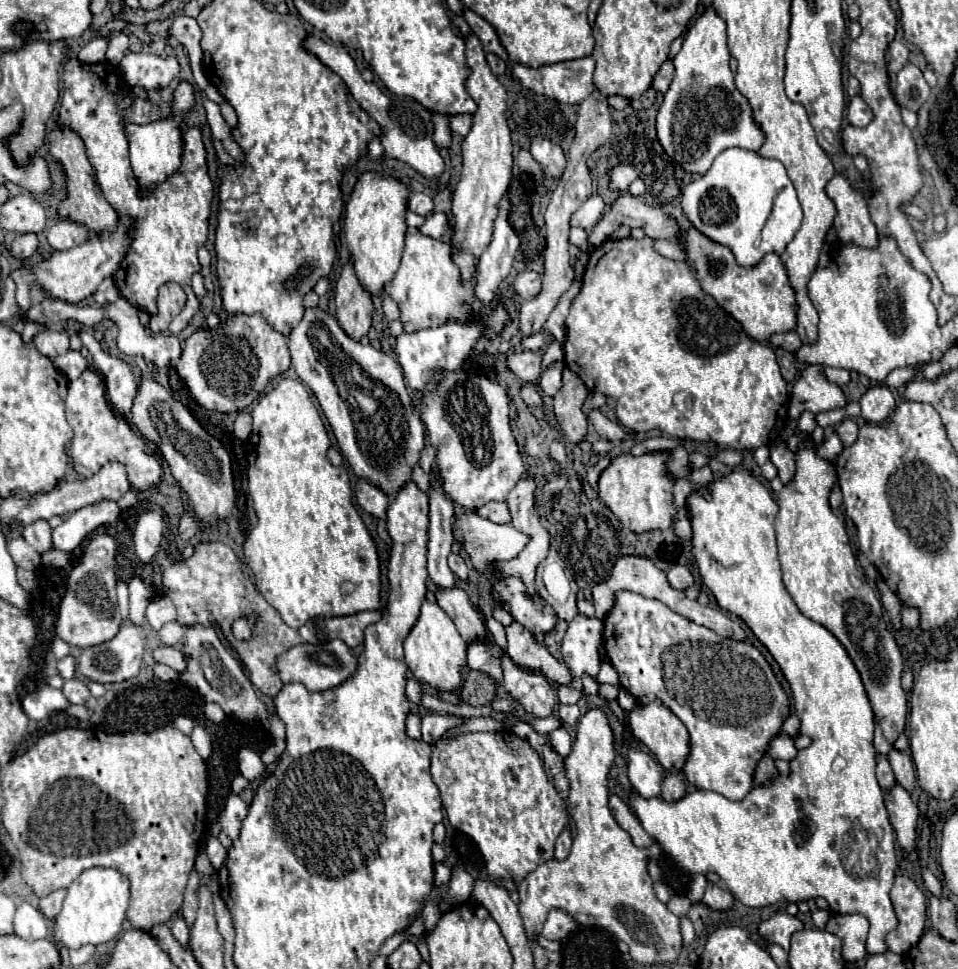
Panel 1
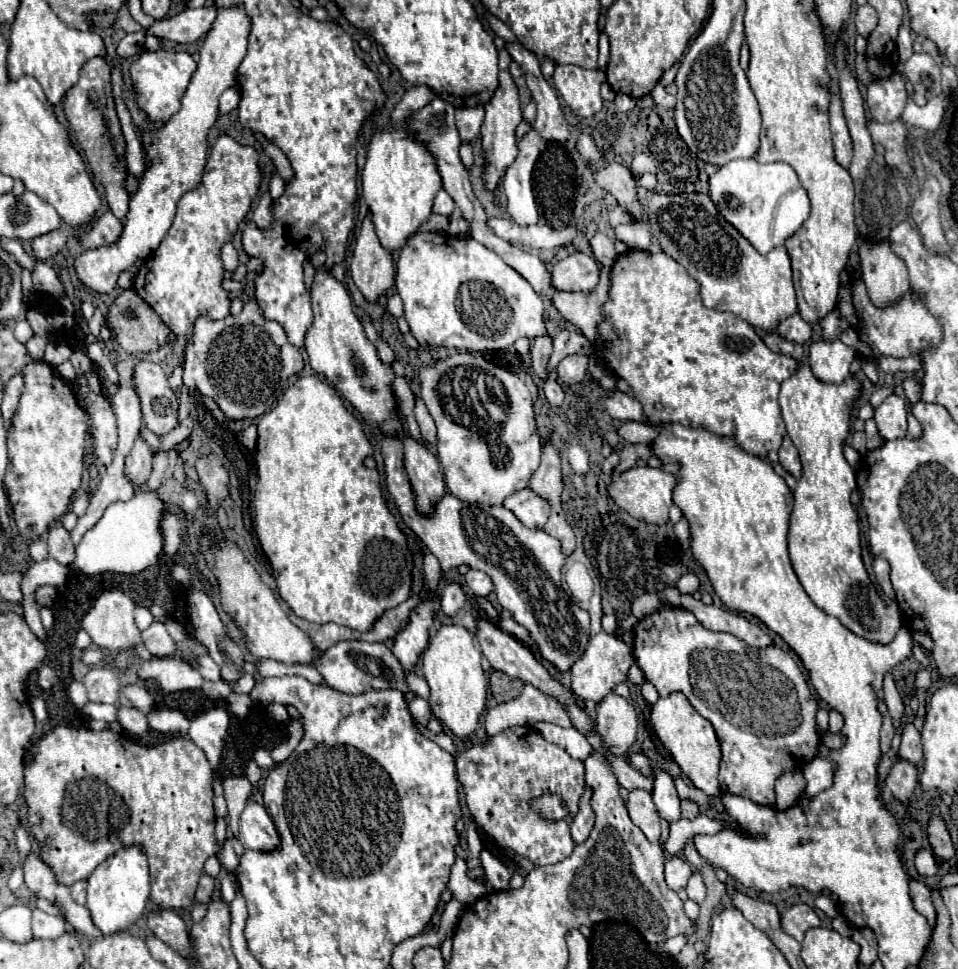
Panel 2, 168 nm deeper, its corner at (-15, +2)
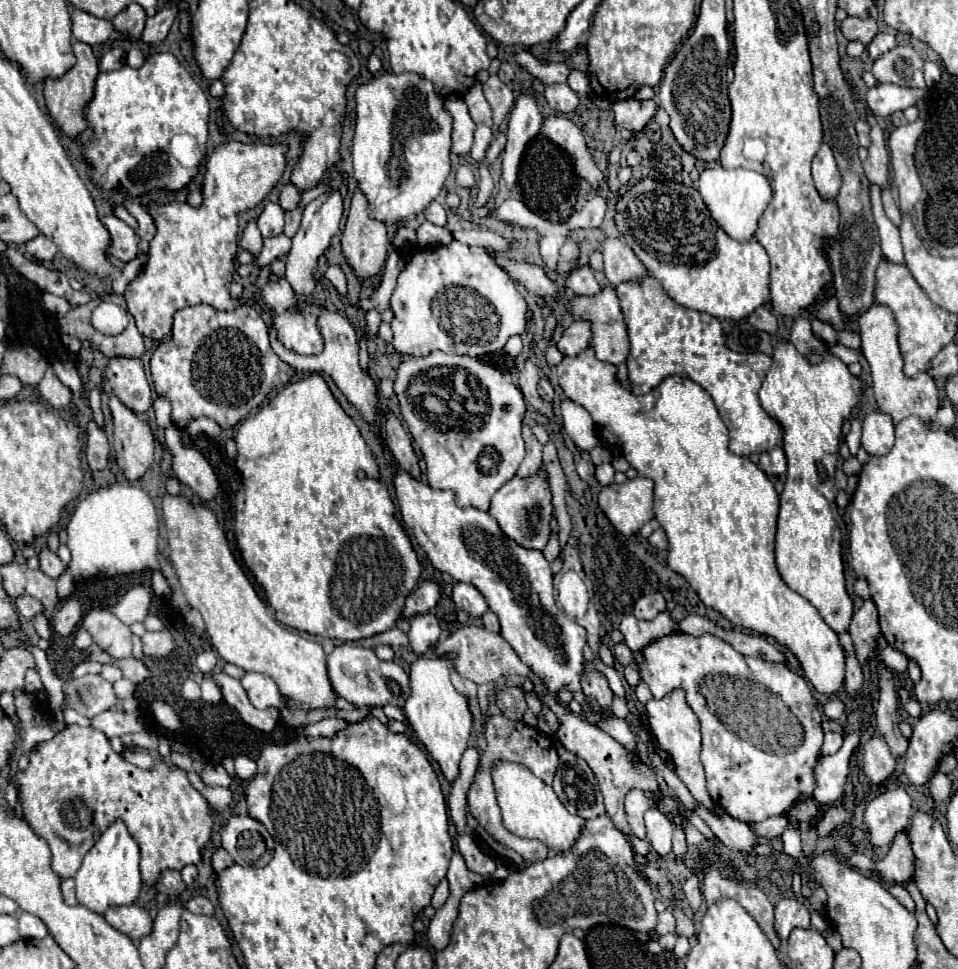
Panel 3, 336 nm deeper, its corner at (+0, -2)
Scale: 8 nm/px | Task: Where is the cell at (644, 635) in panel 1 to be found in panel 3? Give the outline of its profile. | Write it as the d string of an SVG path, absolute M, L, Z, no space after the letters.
M675 631L651 641L641 649L641 655L643 661L639 663L639 673L649 685L653 697L661 699L675 689L683 689L687 705L699 717L703 735L701 761L707 773L707 791L715 805L723 807L739 821L755 823L773 815L781 815L795 801L811 797L815 787L813 767L821 755L823 729L817 703L801 675L789 671L783 663L745 657L729 643L709 633L691 637Z

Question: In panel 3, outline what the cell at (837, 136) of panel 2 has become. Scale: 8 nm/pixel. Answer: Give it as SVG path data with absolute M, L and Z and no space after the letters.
M827 143L821 145L821 149L817 151L813 159L813 179L815 179L815 187L821 193L821 197L825 199L837 197L837 191L841 187L841 175L839 175L833 151Z

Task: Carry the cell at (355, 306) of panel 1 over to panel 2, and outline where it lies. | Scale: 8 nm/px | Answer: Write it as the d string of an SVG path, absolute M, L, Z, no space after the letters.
M370 213L360 227L350 273L354 283L368 301L376 301L386 289L394 285L394 275L396 275L394 257L392 251L380 245Z

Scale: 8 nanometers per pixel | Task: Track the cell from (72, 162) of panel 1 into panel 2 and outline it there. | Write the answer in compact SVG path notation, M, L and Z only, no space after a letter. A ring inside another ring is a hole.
M94 57L92 61L88 61L80 71L78 83L72 85L72 89L68 89L68 93L64 95L64 113L92 167L94 177L104 185L104 195L110 211L118 219L124 219L130 201L130 193L126 189L126 159L124 159L126 143L114 107L110 75L112 75L112 67L104 57ZM92 93L96 93L98 105L92 103Z

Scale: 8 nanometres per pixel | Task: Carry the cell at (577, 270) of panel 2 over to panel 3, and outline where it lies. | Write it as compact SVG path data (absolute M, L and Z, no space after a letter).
M575 267L565 279L565 287L575 295L593 295L601 289L589 267Z

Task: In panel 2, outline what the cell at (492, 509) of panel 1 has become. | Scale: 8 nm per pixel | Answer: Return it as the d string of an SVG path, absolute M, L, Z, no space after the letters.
M522 489L504 499L504 507L510 509L528 529L542 529L550 517L550 505L532 489Z

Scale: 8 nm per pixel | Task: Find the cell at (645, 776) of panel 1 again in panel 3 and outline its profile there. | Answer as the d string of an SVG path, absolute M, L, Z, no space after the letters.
M651 807L645 813L645 827L647 827L647 839L651 847L659 855L669 855L671 853L671 831L673 831L671 821L657 807Z

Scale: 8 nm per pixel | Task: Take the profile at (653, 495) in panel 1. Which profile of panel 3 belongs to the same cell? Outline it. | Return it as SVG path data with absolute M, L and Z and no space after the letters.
M647 477L627 479L623 485L611 483L599 493L599 507L611 525L623 535L635 535L649 519L653 519L653 487Z

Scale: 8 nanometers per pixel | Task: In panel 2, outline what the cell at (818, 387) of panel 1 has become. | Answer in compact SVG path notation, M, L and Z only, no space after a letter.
M818 339L810 343L810 367L820 381L842 383L850 375L850 363L856 351L842 341Z

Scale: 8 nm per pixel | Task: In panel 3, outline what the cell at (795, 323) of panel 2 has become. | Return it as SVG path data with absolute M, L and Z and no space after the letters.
M761 307L757 311L753 311L747 319L755 329L761 329L769 335L777 335L777 329L779 329L779 323L777 323L777 317L767 309L767 307Z

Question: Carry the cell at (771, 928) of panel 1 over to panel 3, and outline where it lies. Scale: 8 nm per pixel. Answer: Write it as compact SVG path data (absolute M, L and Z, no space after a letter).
M781 899L775 905L775 931L781 939L787 939L795 929L809 929L809 909L797 899Z

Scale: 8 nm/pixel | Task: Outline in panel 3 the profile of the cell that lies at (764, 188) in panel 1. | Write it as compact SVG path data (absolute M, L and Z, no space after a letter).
M715 165L715 167L709 167L701 173L699 177L699 193L711 213L711 217L719 223L719 227L729 235L733 237L735 241L739 243L749 243L755 239L755 231L759 229L759 219L761 215L765 213L767 205L771 203L773 199L773 189L771 189L771 183L769 183L769 177L757 173L757 171L749 171L749 169L723 169L721 165Z

